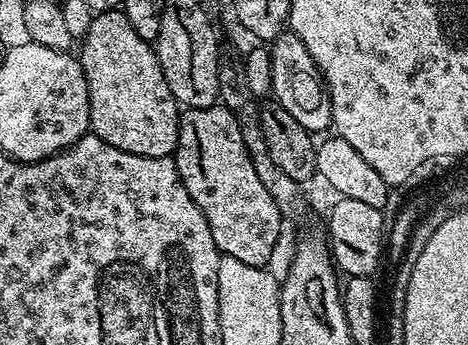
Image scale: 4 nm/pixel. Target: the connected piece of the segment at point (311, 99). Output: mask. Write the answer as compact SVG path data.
M283 30L282 33L269 41L270 57L272 58L272 96L277 100L304 130L311 134L325 133L334 123L332 118L332 102L330 93L326 91L326 82L320 69L313 61L312 54L308 54L308 46L300 42L296 33Z

